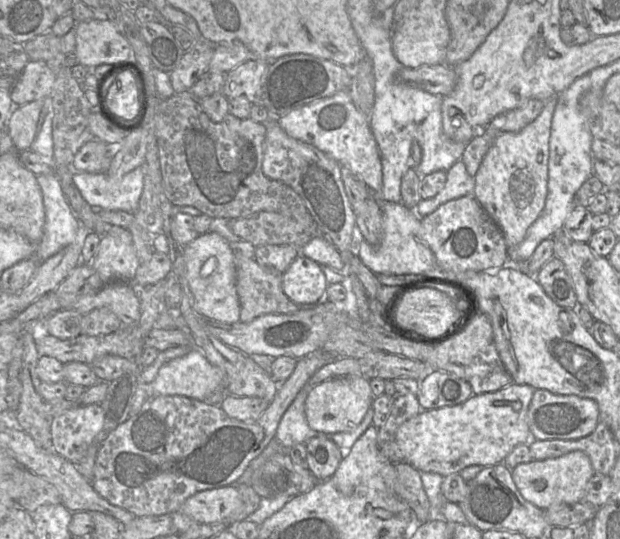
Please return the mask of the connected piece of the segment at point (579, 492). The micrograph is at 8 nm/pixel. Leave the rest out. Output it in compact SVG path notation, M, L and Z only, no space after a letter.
M572 451L557 458L522 463L511 471L513 481L523 498L541 510L582 501L587 483L595 474L590 458L583 451Z

